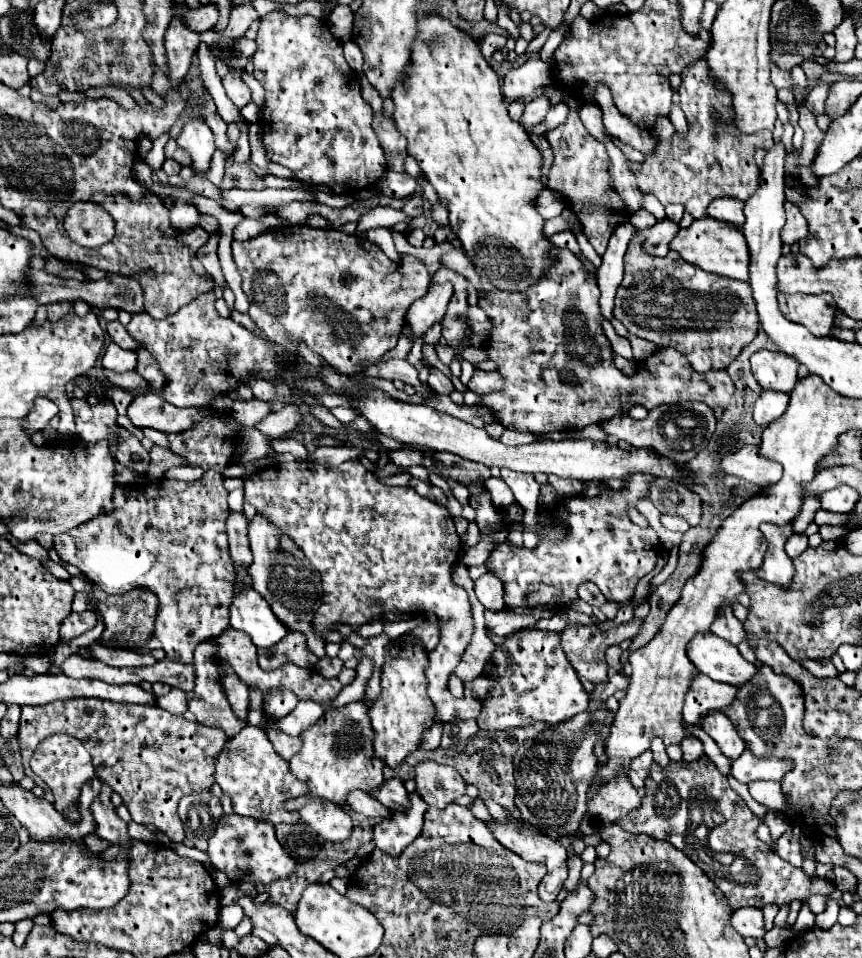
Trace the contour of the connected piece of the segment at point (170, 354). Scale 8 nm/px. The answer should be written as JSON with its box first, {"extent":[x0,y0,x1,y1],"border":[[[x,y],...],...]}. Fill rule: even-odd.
{"extent":[126,293,280,407],"border":[[[214,293],[200,295],[196,303],[182,307],[168,319],[154,321],[148,313],[140,313],[132,315],[132,321],[126,327],[128,333],[136,337],[158,361],[160,369],[168,377],[168,387],[162,395],[176,407],[208,407],[216,395],[224,393],[226,377],[228,389],[232,389],[236,383],[252,385],[256,379],[270,381],[276,373],[280,373],[280,365],[264,341],[232,319],[222,319],[216,313],[214,303]],[[250,373],[254,375],[250,377]]]}

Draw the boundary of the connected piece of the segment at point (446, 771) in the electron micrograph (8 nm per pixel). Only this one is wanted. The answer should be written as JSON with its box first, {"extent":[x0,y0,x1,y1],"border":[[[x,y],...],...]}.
{"extent":[414,761,466,809],"border":[[[424,761],[414,767],[416,791],[428,805],[444,809],[456,797],[466,793],[466,783],[454,767]]]}

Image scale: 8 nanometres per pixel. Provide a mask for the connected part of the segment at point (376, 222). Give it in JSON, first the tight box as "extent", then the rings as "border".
{"extent":[354,206,412,237],"border":[[[378,206],[360,218],[357,222],[354,234],[358,237],[363,237],[365,230],[377,227],[391,228],[398,222],[409,224],[411,220],[412,218],[406,215],[402,210]]]}

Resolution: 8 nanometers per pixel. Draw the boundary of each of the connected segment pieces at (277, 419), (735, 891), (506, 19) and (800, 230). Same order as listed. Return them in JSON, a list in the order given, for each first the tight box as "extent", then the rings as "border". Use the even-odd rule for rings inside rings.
[{"extent":[256,405,300,439],"border":[[[286,405],[286,407],[282,407],[280,411],[266,415],[266,417],[256,425],[256,429],[258,429],[260,433],[264,433],[266,437],[282,439],[282,437],[290,437],[292,431],[294,431],[298,425],[300,425],[300,411],[298,411],[298,407]]]},{"extent":[616,755,836,909],"border":[[[702,755],[698,761],[678,761],[678,763],[670,763],[668,767],[660,767],[658,763],[652,763],[650,767],[650,775],[646,779],[646,795],[640,803],[638,809],[628,811],[624,817],[620,817],[616,821],[616,825],[620,825],[624,831],[630,833],[648,833],[656,839],[668,841],[674,847],[678,847],[680,851],[684,851],[714,883],[716,887],[724,893],[724,897],[728,899],[732,909],[742,909],[742,907],[764,907],[766,903],[774,903],[778,907],[782,905],[790,905],[794,899],[808,899],[810,895],[830,895],[836,887],[832,881],[826,879],[810,879],[802,869],[792,867],[790,863],[786,863],[784,859],[780,859],[778,853],[774,853],[772,849],[768,849],[766,843],[762,843],[754,831],[758,827],[760,819],[748,809],[748,805],[740,799],[740,795],[728,785],[728,779],[716,769],[716,765]],[[706,825],[704,831],[700,831],[700,827]],[[722,853],[730,855],[730,859],[734,857],[744,857],[746,865],[752,865],[752,873],[748,873],[746,869],[746,877],[742,881],[736,881],[730,875],[730,867],[724,861],[722,863]]]},{"extent":[497,4,520,40],"border":[[[501,4],[497,5],[498,9],[498,18],[497,23],[498,25],[506,30],[512,37],[514,37],[516,40],[520,38],[518,26],[511,20],[508,8],[505,6],[502,6]]]},{"extent":[782,201,808,245],"border":[[[786,201],[786,215],[788,215],[788,221],[782,229],[782,241],[792,245],[794,241],[800,241],[808,235],[808,221],[804,219],[804,215],[800,213],[800,209],[796,205],[792,205],[790,201]]]}]

